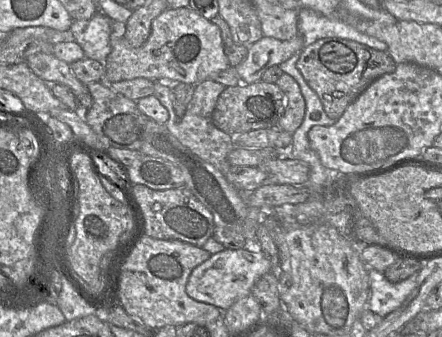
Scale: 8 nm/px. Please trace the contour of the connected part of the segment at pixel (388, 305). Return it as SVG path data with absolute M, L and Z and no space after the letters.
M368 268L369 300L366 309L385 317L396 310L415 288L418 273L407 279L391 283L383 273Z

